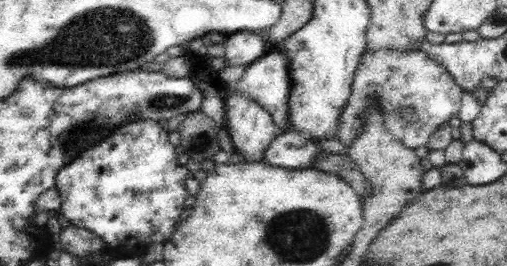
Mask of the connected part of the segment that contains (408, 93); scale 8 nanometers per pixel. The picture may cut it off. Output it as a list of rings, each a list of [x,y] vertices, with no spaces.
[[[379,49],[379,51],[366,51],[361,57],[361,63],[355,71],[353,83],[351,85],[351,95],[339,119],[337,127],[337,139],[345,144],[345,147],[352,145],[358,133],[365,130],[364,111],[366,107],[375,102],[383,114],[383,124],[385,129],[409,149],[417,149],[421,145],[426,145],[429,138],[450,119],[459,113],[463,90],[451,77],[451,74],[441,64],[433,61],[424,51],[399,51],[397,49]]]

